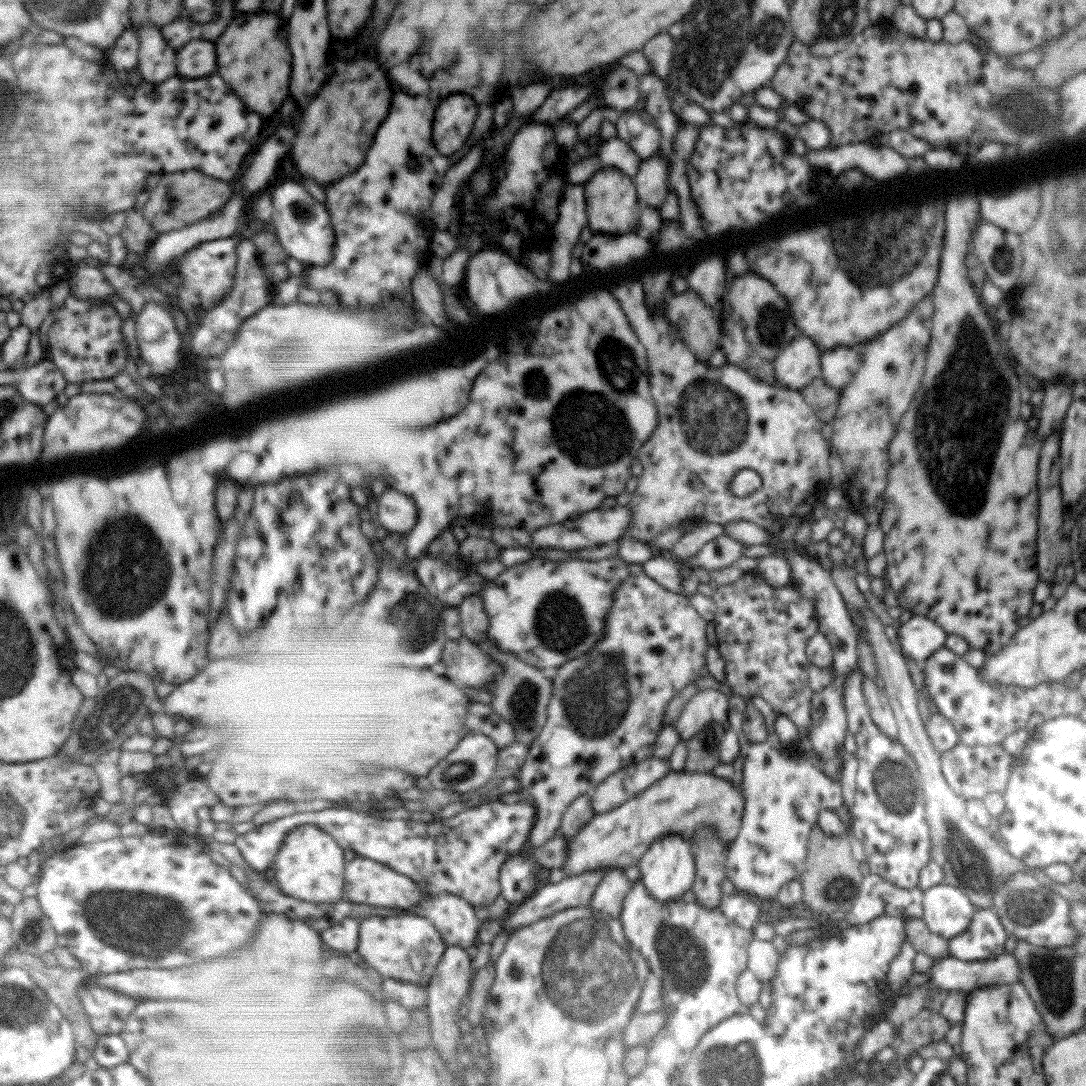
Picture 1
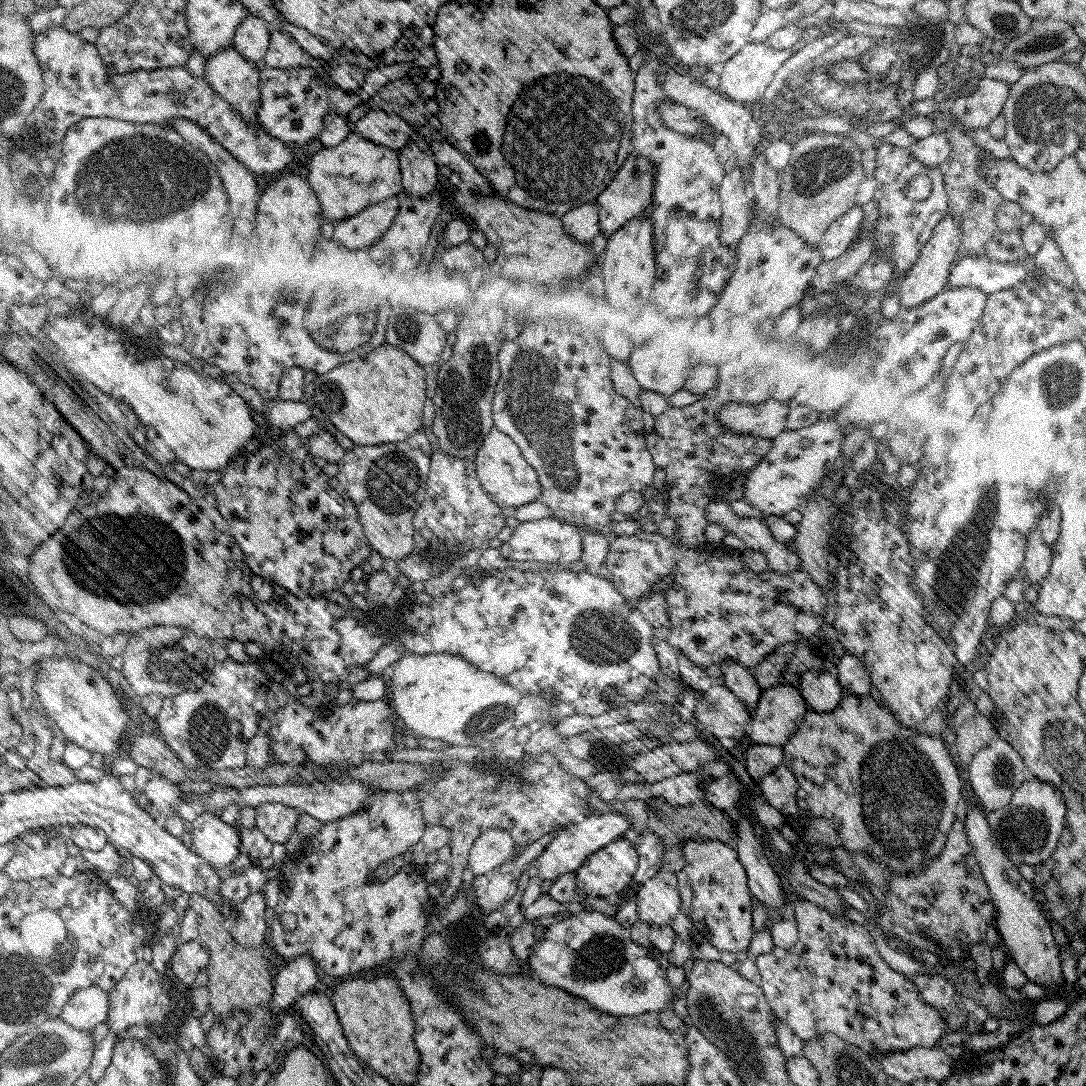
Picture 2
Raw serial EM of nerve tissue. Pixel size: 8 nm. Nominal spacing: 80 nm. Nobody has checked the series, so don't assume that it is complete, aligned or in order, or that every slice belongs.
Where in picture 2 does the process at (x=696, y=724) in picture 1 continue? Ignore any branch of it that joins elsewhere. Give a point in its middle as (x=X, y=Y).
(x=660, y=366)

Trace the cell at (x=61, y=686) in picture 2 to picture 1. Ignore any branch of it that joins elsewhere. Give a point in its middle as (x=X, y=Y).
(x=79, y=443)

